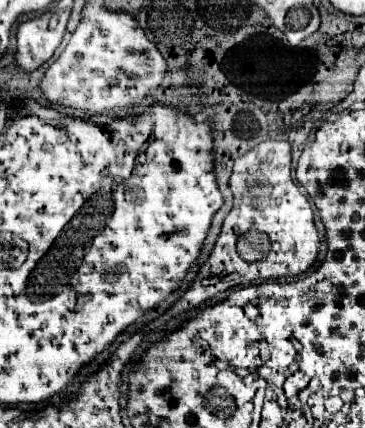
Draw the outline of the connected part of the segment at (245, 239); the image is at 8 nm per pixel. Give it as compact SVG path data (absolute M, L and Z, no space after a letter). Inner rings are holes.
M267 140L251 148L247 154L235 160L233 174L229 180L229 188L233 192L235 204L227 214L217 244L209 262L199 268L194 283L170 307L164 315L178 316L182 313L195 312L201 301L228 290L231 286L250 284L255 280L281 280L281 278L297 278L305 274L317 260L321 238L313 220L313 210L309 200L299 192L299 188L291 180L291 146L287 142ZM257 230L267 236L245 236L247 232ZM237 234L239 244L243 244L243 254L237 254ZM255 252L253 260L245 260L247 254ZM201 272L209 272L209 276L227 276L231 272L239 272L239 280L222 279L216 285L201 284Z

